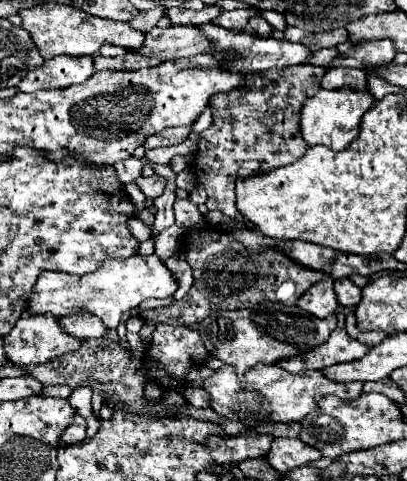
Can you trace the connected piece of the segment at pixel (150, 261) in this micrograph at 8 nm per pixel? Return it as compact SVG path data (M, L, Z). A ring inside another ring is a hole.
M134 254L128 260L108 258L96 272L84 276L74 276L66 272L42 272L36 282L36 294L32 294L32 302L28 302L28 310L32 314L50 312L58 318L74 314L78 310L88 310L98 316L106 324L106 328L118 328L122 312L136 308L148 298L168 298L176 290L178 280L156 254Z

